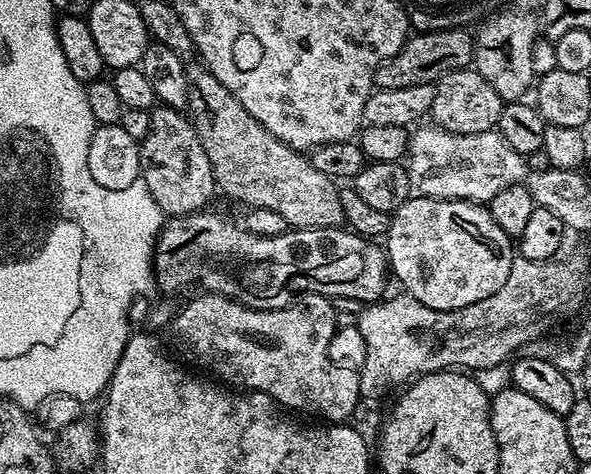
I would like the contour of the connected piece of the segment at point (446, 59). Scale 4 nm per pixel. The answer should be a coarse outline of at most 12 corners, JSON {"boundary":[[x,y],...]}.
{"boundary":[[463,29],[412,34],[374,88],[434,84],[472,64]]}

